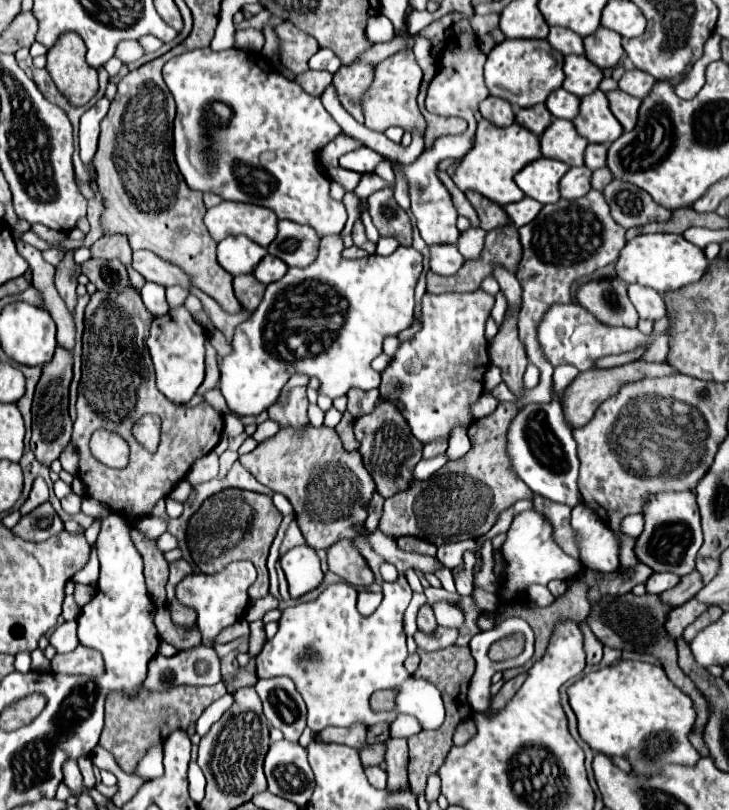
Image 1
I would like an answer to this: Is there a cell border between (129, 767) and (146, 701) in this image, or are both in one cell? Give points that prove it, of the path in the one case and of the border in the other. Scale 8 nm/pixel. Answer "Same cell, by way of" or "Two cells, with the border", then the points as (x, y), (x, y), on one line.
Same cell, by way of (132, 733)

